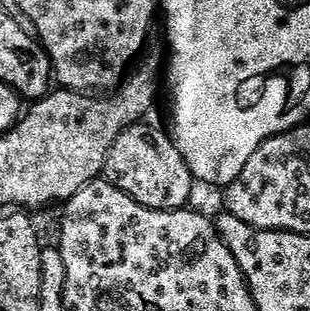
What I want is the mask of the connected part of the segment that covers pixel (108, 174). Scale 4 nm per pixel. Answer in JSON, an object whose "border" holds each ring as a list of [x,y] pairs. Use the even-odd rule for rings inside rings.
{"border":[[[140,123],[123,129],[105,159],[102,176],[113,187],[125,191],[141,207],[157,211],[173,211],[188,204],[191,192],[197,188],[195,177],[189,171],[181,151],[170,132],[154,129],[151,123]]]}

